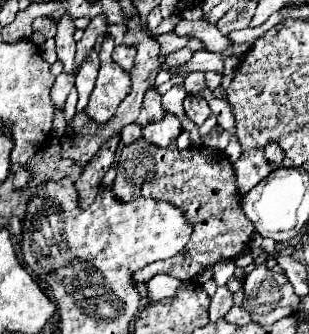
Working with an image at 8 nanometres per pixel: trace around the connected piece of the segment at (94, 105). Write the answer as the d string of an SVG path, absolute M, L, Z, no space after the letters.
M106 36L99 52L101 58L101 68L99 68L99 76L93 88L93 94L89 98L89 104L85 108L85 112L89 114L89 118L93 118L99 124L105 124L117 110L117 106L121 104L121 100L129 94L131 88L131 78L129 72L125 72L119 64L115 64L111 60L111 52L115 42L111 42L110 36Z

